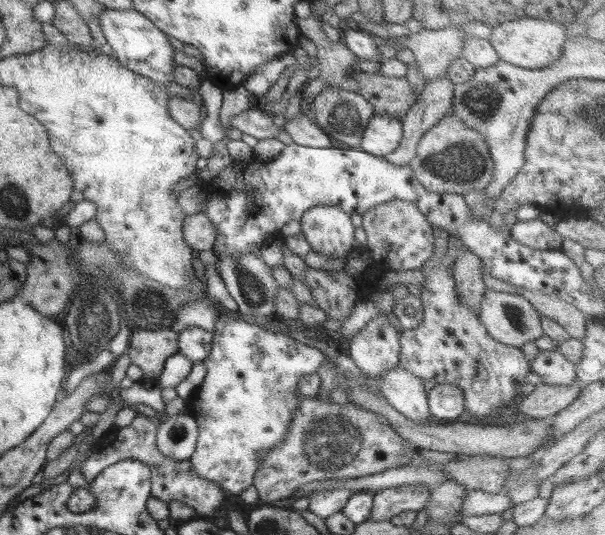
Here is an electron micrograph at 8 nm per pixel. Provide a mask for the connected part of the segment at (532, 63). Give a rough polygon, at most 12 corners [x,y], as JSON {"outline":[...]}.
{"outline":[[517,18],[492,28],[501,60],[549,67],[568,40],[557,20]]}

